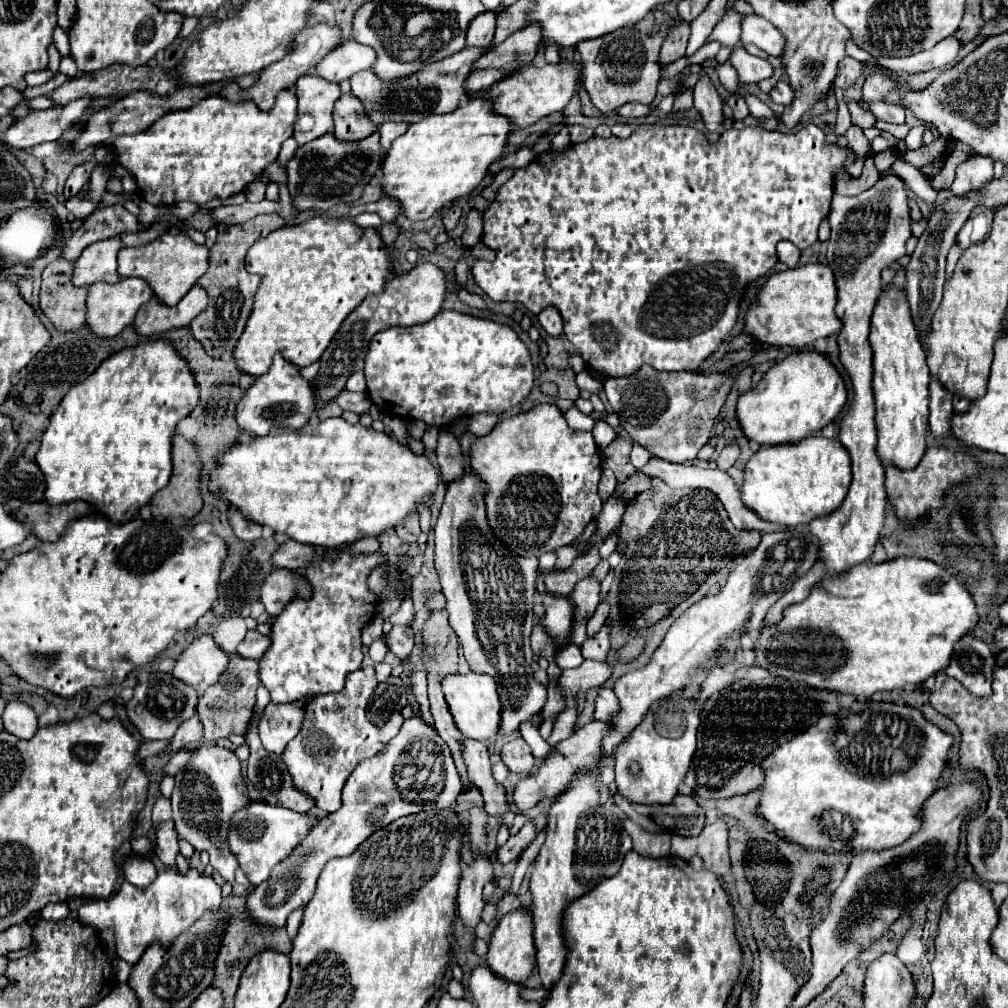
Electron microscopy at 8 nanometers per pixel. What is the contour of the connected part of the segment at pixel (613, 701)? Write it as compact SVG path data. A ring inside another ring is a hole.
M602 688L598 692L598 698L596 698L596 712L594 712L594 718L596 720L610 720L614 714L618 714L618 698L614 694L612 688Z

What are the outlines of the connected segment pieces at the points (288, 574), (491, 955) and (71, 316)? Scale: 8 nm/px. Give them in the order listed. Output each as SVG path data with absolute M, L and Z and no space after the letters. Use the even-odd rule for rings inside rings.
M284 568L274 570L260 588L260 600L272 618L276 618L296 596L310 598L310 594L310 582L306 582L306 578L298 572Z
M518 908L500 920L498 928L490 938L490 952L486 956L486 962L494 974L510 982L524 982L532 974L536 962L534 962L534 922L530 922L530 910Z
M58 258L42 272L40 308L58 330L78 330L86 322L86 286L72 284L74 262Z

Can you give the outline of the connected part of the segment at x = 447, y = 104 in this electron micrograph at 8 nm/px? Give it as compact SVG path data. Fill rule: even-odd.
M464 48L458 54L452 54L440 62L428 64L414 76L396 80L392 84L378 80L376 74L372 74L372 70L364 70L350 78L352 94L364 102L364 106L368 108L368 114L372 114L374 120L378 120L378 124L382 124L386 120L396 120L396 122L404 120L404 122L414 124L414 122L420 122L422 118L426 118L428 114L446 114L460 106L462 94L464 94L462 82L470 72L472 62L478 60L480 54L484 54L484 52L488 52L488 50Z

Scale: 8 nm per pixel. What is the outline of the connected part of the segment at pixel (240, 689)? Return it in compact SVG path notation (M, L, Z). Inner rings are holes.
M232 654L230 670L220 678L216 686L210 686L198 700L198 714L204 724L206 742L216 742L218 738L226 738L230 734L244 734L246 726L252 718L254 696L260 684L254 684L254 662L244 662L238 654Z

